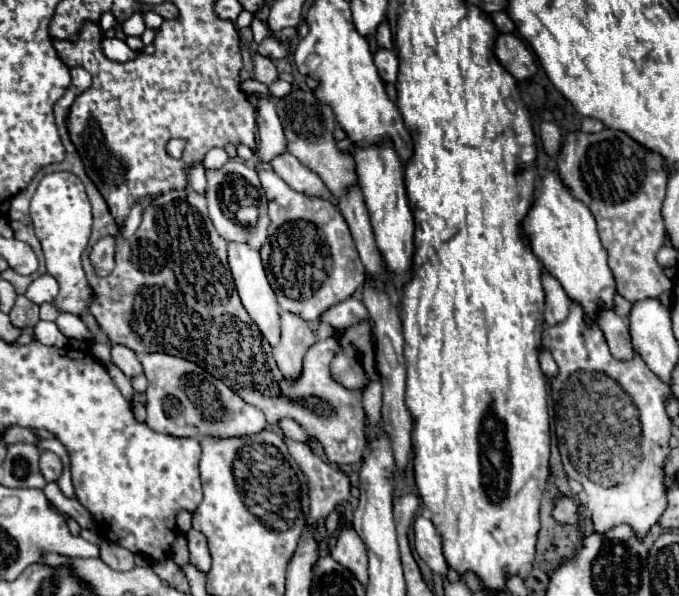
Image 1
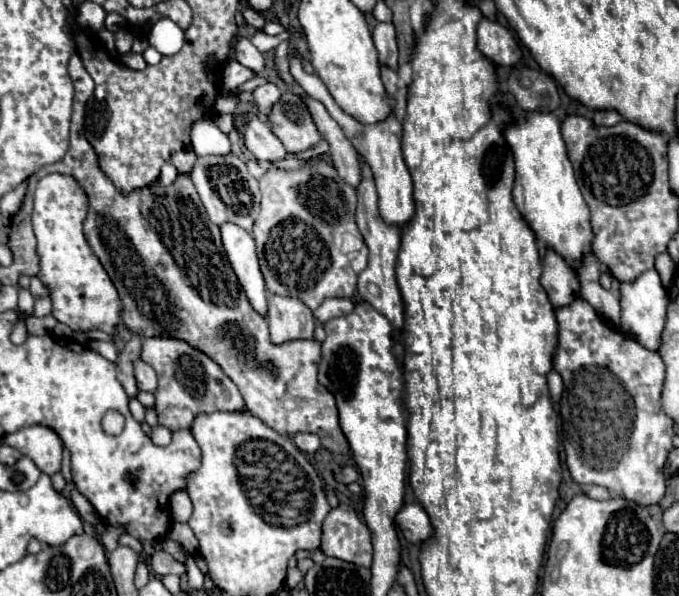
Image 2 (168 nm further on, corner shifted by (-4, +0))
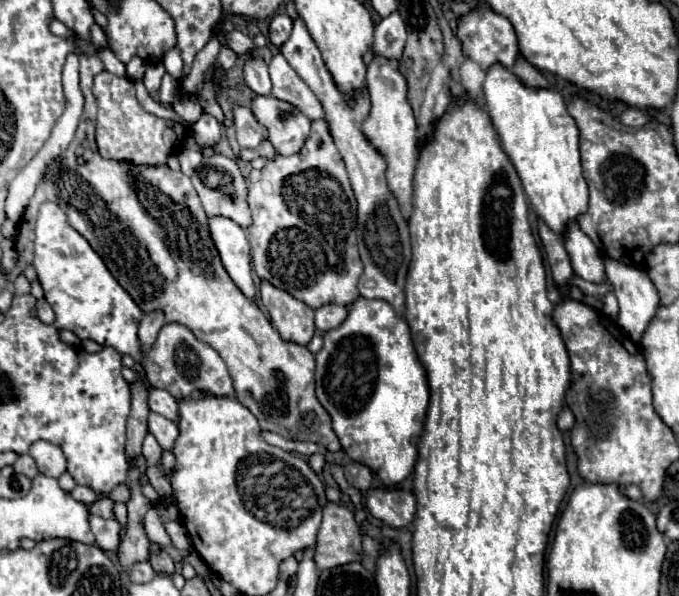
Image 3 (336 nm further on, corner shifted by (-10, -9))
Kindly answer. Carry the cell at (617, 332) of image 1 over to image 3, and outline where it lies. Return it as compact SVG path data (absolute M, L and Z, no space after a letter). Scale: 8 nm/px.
M571 223L565 237L565 249L569 253L575 275L585 281L603 283L605 281L605 259L603 253L591 243L591 239L579 231L577 223Z

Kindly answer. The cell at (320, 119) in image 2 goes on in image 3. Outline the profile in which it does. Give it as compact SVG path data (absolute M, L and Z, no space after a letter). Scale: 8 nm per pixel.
M277 53L269 63L269 75L273 81L273 97L281 101L289 101L291 105L299 107L311 121L325 119L325 111L315 97L315 93L309 89L309 85L295 73L295 69L287 63L287 59Z

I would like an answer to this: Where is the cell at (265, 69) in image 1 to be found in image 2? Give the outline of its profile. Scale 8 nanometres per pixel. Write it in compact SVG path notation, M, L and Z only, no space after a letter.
M239 36L239 38L235 40L233 52L235 52L235 60L237 60L239 64L243 64L245 68L251 68L253 72L261 72L261 70L263 70L263 56L261 56L261 52L251 44L251 40Z

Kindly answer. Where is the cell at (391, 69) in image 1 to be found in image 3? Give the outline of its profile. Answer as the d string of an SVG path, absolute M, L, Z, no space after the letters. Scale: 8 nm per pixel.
M393 13L385 17L375 27L375 43L373 51L379 57L385 57L389 61L399 61L405 47L405 25L399 13Z

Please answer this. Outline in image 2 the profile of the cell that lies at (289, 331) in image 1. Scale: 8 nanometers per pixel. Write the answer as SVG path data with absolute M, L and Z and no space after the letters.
M269 294L269 310L267 322L271 340L275 344L283 344L289 340L313 338L315 318L309 306L305 306L299 298L281 298L277 294Z

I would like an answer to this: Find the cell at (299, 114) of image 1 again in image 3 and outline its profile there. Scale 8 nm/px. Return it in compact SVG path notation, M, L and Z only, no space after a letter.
M255 97L253 113L269 131L269 141L283 157L301 151L311 133L311 121L291 103L275 97Z

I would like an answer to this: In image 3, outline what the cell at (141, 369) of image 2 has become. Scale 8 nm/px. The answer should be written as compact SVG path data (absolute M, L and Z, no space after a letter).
M157 387L149 389L149 409L155 413L161 413L171 421L179 419L179 405L173 399L173 395L167 393L165 389L157 389Z

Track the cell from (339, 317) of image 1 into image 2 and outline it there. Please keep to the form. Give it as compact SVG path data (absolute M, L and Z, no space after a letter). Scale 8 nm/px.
M329 298L329 300L321 302L321 306L313 314L315 314L315 318L319 322L327 322L331 318L349 314L351 310L353 310L353 302L351 300L347 300L347 298Z

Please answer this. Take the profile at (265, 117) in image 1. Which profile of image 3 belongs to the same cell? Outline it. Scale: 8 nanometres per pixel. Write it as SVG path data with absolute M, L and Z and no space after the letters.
M251 57L245 61L245 83L253 89L253 93L269 97L271 95L271 79L267 65L259 57Z

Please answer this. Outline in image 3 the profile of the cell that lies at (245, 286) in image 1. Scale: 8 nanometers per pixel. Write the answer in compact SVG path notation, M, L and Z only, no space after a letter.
M221 215L215 219L209 219L209 229L227 273L231 275L231 279L243 291L245 297L249 297L251 301L257 301L259 287L255 283L251 245L245 231L237 223Z

